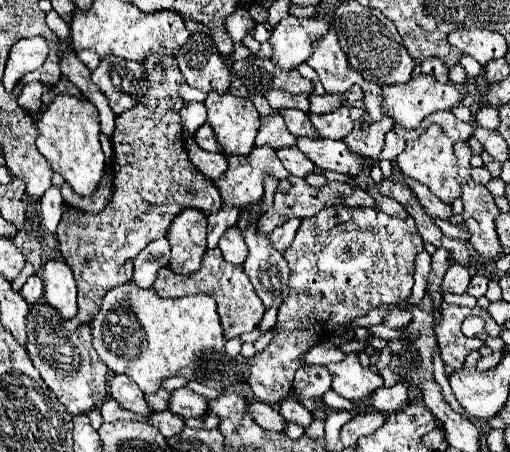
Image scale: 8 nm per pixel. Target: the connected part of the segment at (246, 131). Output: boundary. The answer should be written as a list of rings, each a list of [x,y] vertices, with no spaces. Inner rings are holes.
[[[211,91],[205,101],[209,125],[213,127],[219,145],[227,155],[247,155],[259,131],[259,113],[245,97],[235,97],[231,91]]]

